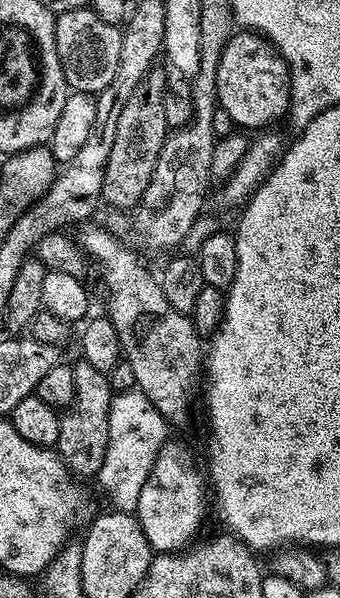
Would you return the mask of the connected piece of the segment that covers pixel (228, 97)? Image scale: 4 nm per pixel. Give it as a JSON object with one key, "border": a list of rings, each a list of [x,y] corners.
{"border":[[[250,30],[236,31],[217,66],[217,104],[240,129],[263,130],[288,115],[291,106],[291,72],[279,49],[265,36]]]}

